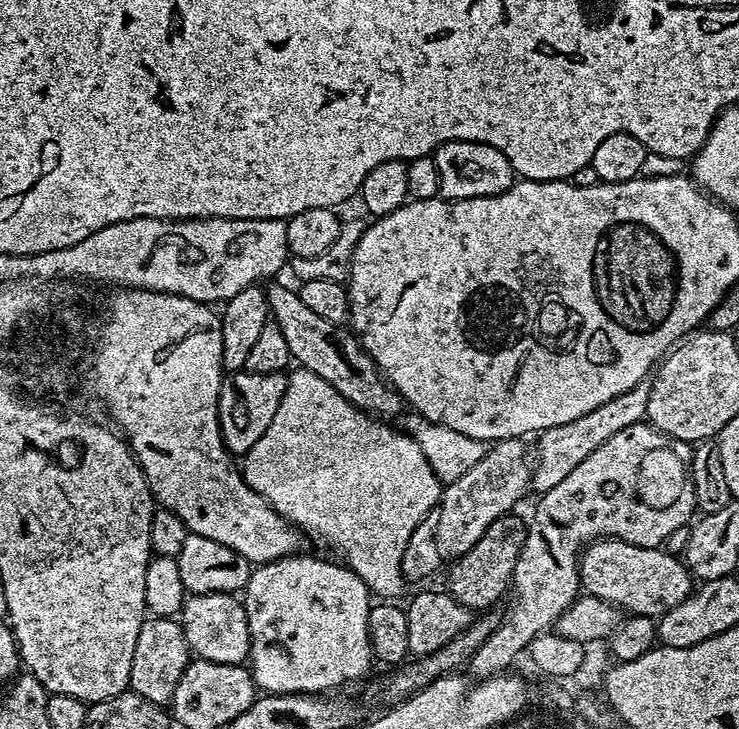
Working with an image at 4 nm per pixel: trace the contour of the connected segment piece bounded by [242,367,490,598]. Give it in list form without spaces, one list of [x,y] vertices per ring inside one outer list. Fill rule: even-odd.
[[[297,367],[295,371],[287,373],[288,385],[286,386],[286,394],[282,394],[282,406],[278,406],[278,414],[274,414],[274,422],[270,422],[270,430],[266,430],[266,434],[262,434],[262,438],[258,438],[258,442],[254,442],[254,446],[243,457],[242,471],[244,473],[244,481],[255,492],[262,494],[262,498],[266,498],[271,502],[278,510],[278,514],[282,514],[291,524],[295,524],[297,528],[301,529],[305,537],[313,536],[314,539],[321,540],[324,544],[329,544],[337,552],[337,554],[335,553],[337,557],[345,556],[345,558],[340,558],[346,561],[347,567],[353,570],[372,568],[370,592],[373,597],[400,598],[396,596],[403,594],[404,585],[406,585],[402,570],[402,558],[411,534],[414,533],[415,527],[439,504],[442,485],[445,486],[452,482],[457,482],[458,478],[462,477],[462,474],[467,473],[469,469],[473,469],[488,453],[490,449],[489,441],[470,438],[467,434],[462,434],[458,430],[450,430],[450,426],[439,424],[438,422],[430,422],[425,416],[419,416],[419,414],[411,410],[405,411],[399,417],[398,423],[400,423],[400,428],[405,433],[399,432],[398,429],[391,428],[388,425],[391,423],[385,422],[380,418],[373,418],[369,413],[361,412],[360,409],[355,408],[349,400],[342,398],[342,394],[338,394],[338,390],[334,390],[334,386],[330,386],[330,382],[326,382],[326,378],[318,378],[318,374],[314,374],[303,367]]]

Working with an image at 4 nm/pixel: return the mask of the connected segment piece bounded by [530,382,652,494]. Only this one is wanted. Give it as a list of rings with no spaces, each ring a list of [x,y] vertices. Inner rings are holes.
[[[651,383],[635,384],[626,394],[618,394],[618,398],[610,398],[610,402],[602,402],[598,410],[590,410],[590,414],[582,414],[582,418],[574,418],[574,422],[566,422],[557,428],[545,428],[539,433],[534,450],[534,463],[531,465],[531,491],[543,494],[558,486],[582,458],[590,458],[606,438],[614,438],[618,430],[626,430],[626,426],[641,423],[648,415],[648,399],[650,398]]]

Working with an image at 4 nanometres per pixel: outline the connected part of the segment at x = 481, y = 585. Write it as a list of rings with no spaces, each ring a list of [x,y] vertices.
[[[516,514],[498,517],[470,550],[454,560],[451,565],[453,568],[448,572],[448,595],[476,614],[496,606],[504,595],[505,599],[512,587],[512,571],[518,562],[520,547],[524,545],[527,533],[525,521],[520,521]]]

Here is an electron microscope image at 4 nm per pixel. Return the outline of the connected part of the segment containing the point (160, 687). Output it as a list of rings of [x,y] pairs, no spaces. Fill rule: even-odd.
[[[166,616],[145,619],[142,630],[138,630],[134,662],[130,662],[128,688],[155,704],[171,705],[178,678],[184,673],[189,662],[190,649],[186,642],[183,623],[179,619]]]

